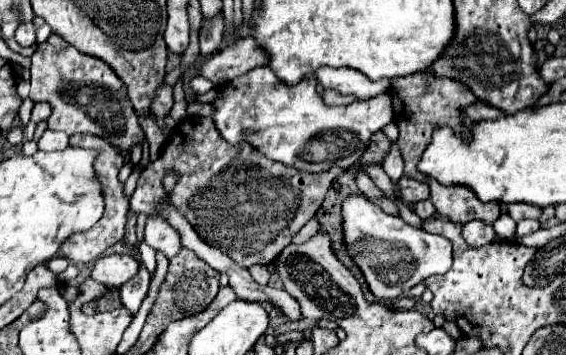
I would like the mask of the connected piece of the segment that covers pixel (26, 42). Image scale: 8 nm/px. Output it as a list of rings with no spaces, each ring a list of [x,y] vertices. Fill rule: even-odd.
[[[24,22],[16,30],[16,42],[20,46],[32,46],[36,42],[36,28],[32,22]]]

